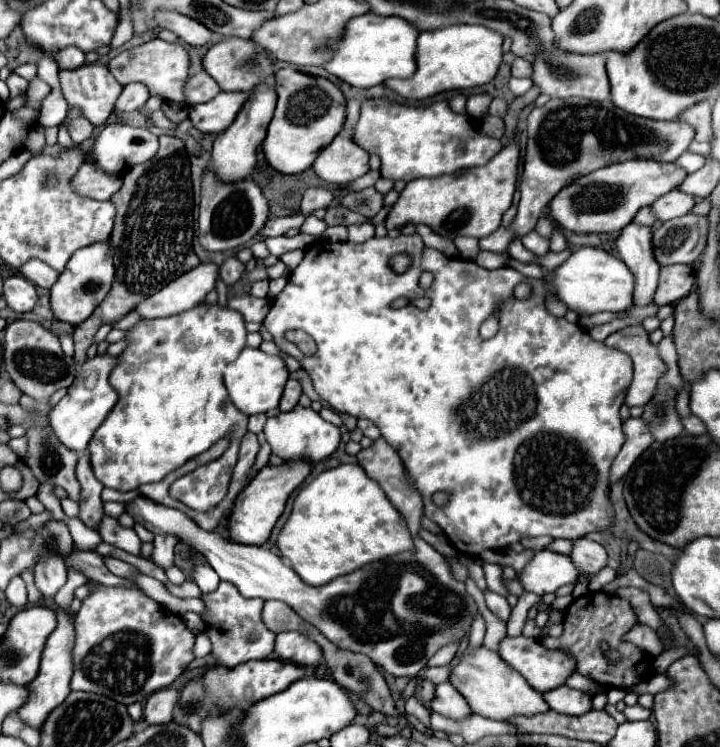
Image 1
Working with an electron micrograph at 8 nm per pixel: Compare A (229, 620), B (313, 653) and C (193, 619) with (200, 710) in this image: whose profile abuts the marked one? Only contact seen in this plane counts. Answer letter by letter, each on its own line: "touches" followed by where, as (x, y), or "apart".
A: touches (241, 664)
B: touches (290, 661)
C: apart

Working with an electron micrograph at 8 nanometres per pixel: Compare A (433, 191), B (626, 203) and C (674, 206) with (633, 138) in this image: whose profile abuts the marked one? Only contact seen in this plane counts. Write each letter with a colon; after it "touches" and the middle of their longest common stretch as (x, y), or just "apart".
A: touches (490, 234)
B: touches (606, 166)
C: apart

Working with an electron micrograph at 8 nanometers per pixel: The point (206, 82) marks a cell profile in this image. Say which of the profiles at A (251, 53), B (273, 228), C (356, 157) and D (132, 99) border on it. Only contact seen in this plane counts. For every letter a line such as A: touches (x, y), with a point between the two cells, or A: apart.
A: touches (213, 78)
B: apart
C: apart
D: apart

